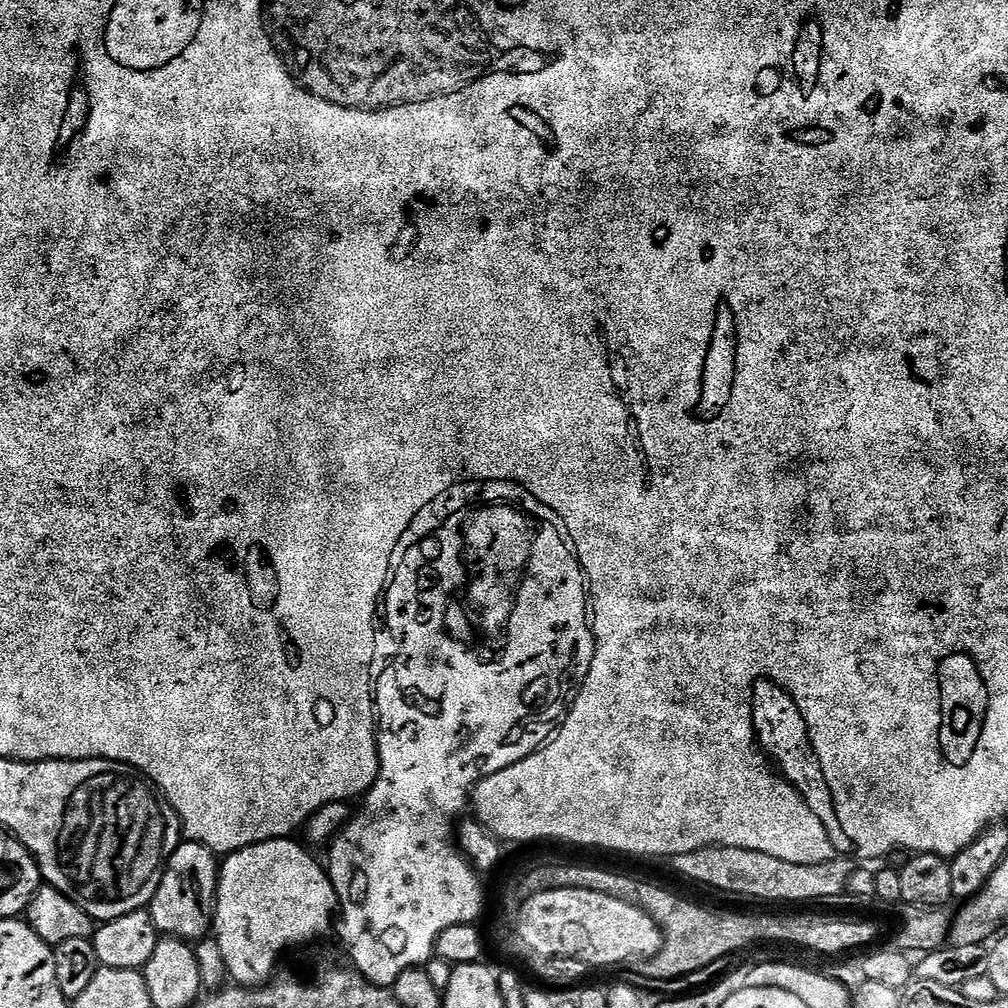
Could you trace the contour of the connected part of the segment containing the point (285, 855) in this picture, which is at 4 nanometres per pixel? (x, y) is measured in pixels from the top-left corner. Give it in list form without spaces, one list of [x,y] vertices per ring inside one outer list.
[[[285,838],[283,840],[267,840],[261,844],[251,844],[237,852],[227,853],[223,857],[222,863],[219,865],[220,880],[216,884],[216,914],[214,917],[214,937],[221,947],[222,958],[225,959],[225,966],[227,968],[227,975],[235,981],[237,985],[246,988],[259,988],[260,985],[269,983],[271,981],[277,967],[280,955],[287,950],[291,944],[304,944],[307,940],[312,940],[315,936],[320,936],[332,924],[332,915],[337,915],[338,901],[336,898],[336,891],[332,885],[332,877],[328,875],[325,865],[320,864],[303,848],[300,844],[295,844],[295,839]]]

